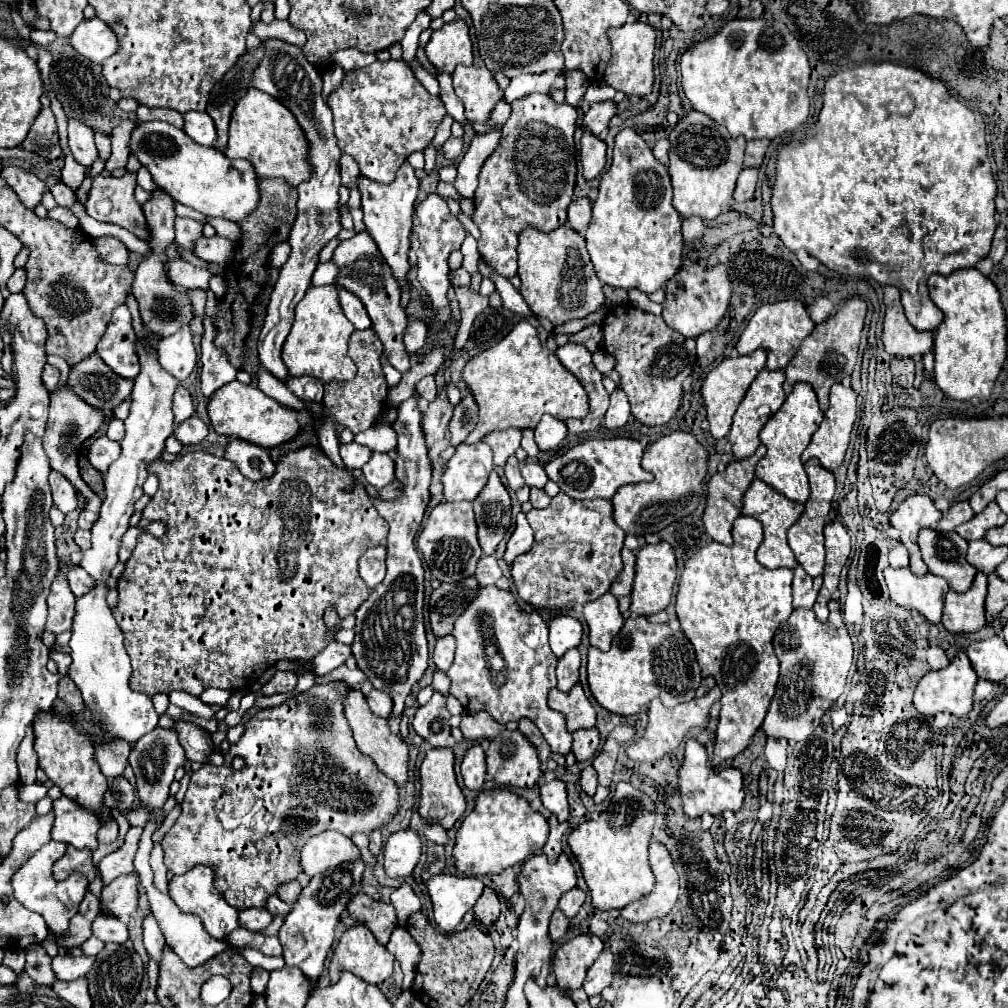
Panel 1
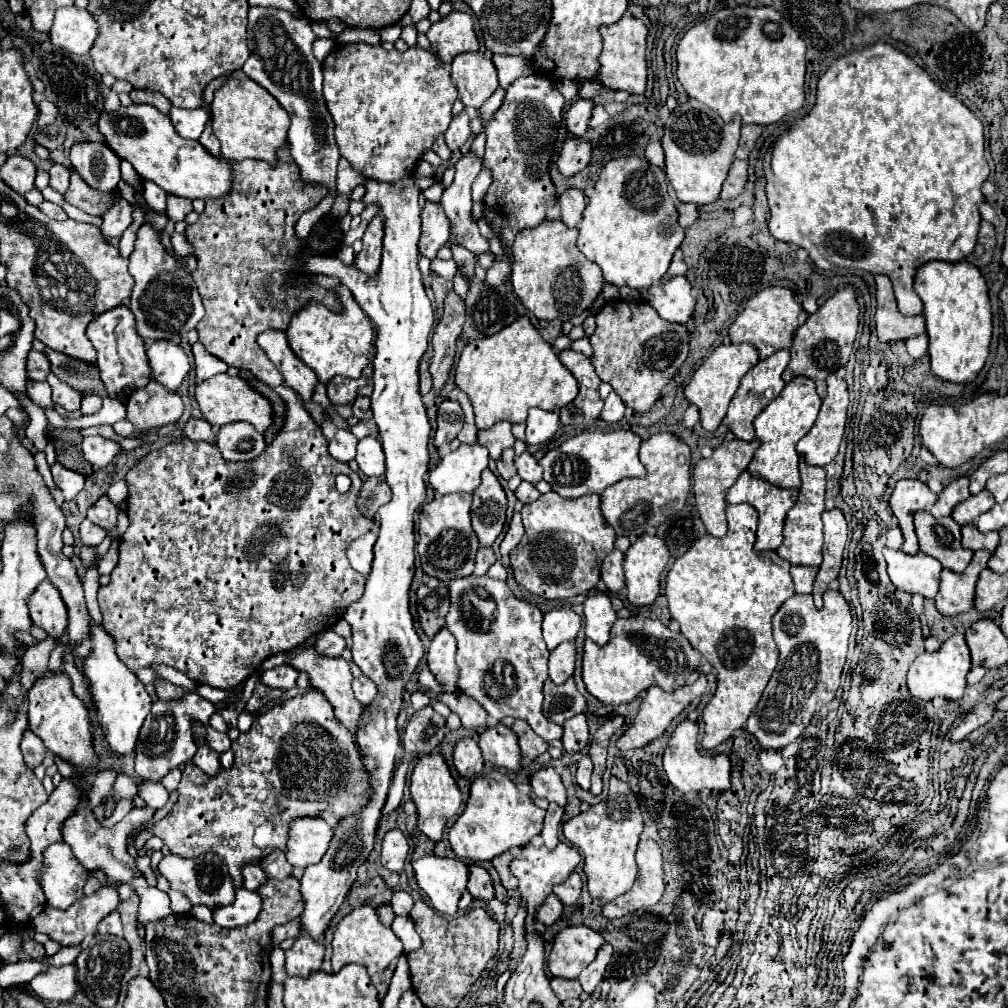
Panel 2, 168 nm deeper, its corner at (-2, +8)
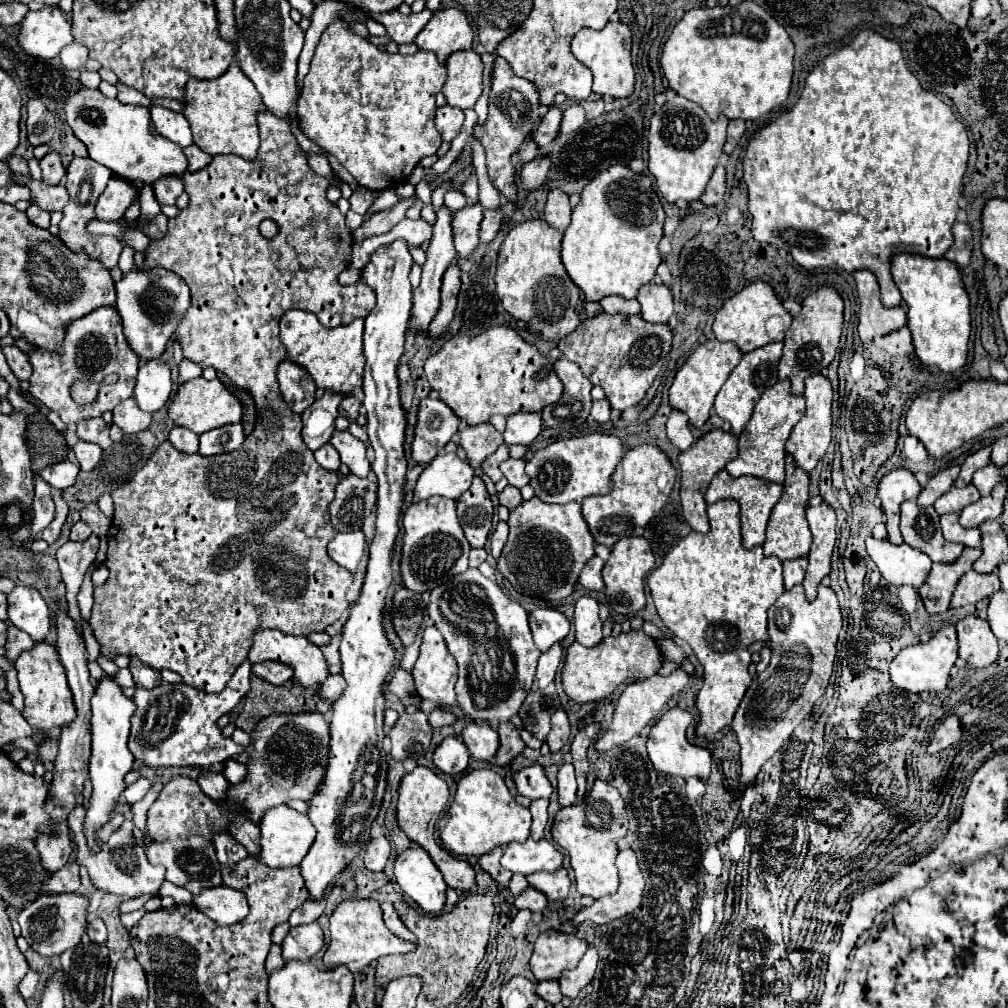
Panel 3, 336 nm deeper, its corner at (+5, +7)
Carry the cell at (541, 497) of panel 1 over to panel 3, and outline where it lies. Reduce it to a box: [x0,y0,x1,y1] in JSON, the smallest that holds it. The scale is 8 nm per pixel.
[500,485,522,509]

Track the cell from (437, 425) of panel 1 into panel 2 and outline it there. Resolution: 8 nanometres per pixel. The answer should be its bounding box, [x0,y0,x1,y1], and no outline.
[429,292,465,392]

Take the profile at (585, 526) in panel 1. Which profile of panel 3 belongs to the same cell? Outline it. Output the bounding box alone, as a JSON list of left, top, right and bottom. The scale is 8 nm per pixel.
[498,497,594,601]

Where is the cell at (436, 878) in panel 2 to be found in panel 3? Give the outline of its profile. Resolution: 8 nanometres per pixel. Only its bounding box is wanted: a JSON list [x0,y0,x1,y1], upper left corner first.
[394,847,446,913]

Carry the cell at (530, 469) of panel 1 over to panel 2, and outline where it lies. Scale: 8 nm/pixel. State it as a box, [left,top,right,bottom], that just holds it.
[515,452,543,484]

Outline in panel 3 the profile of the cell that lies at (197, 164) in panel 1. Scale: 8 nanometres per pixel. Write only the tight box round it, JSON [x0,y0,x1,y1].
[66,89,188,185]

